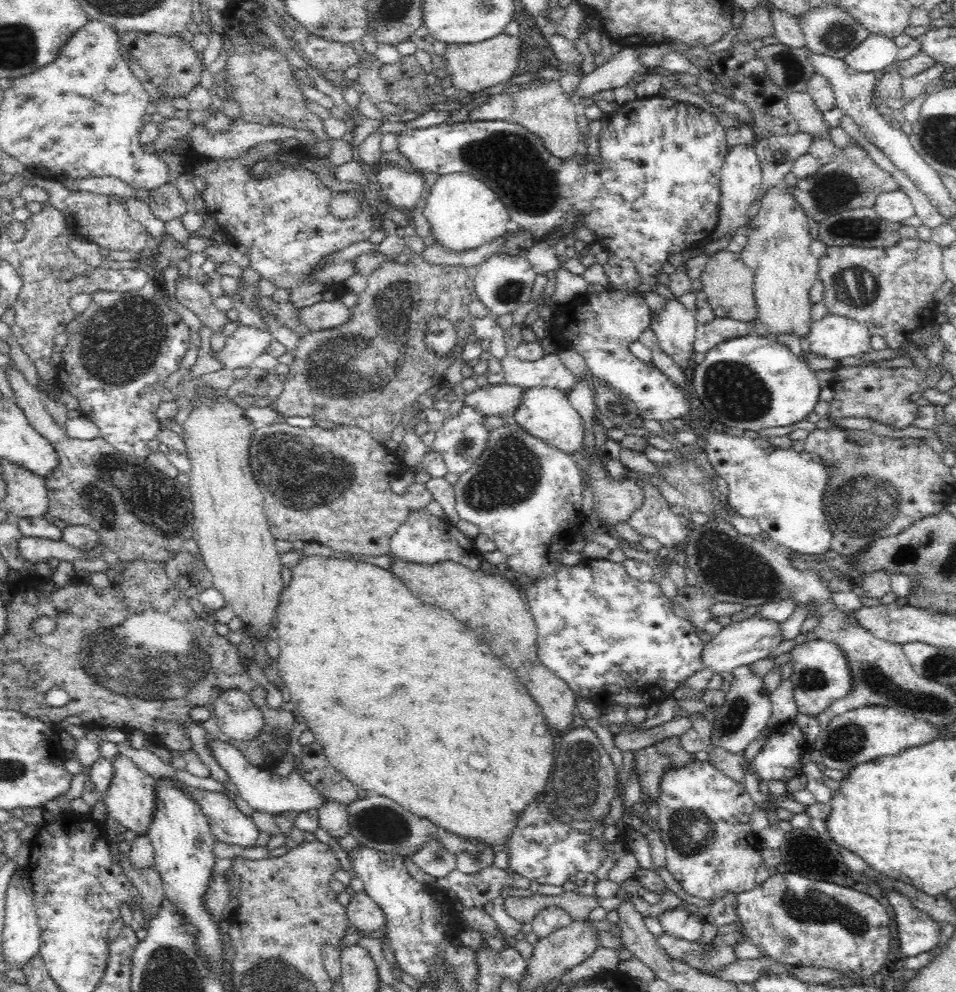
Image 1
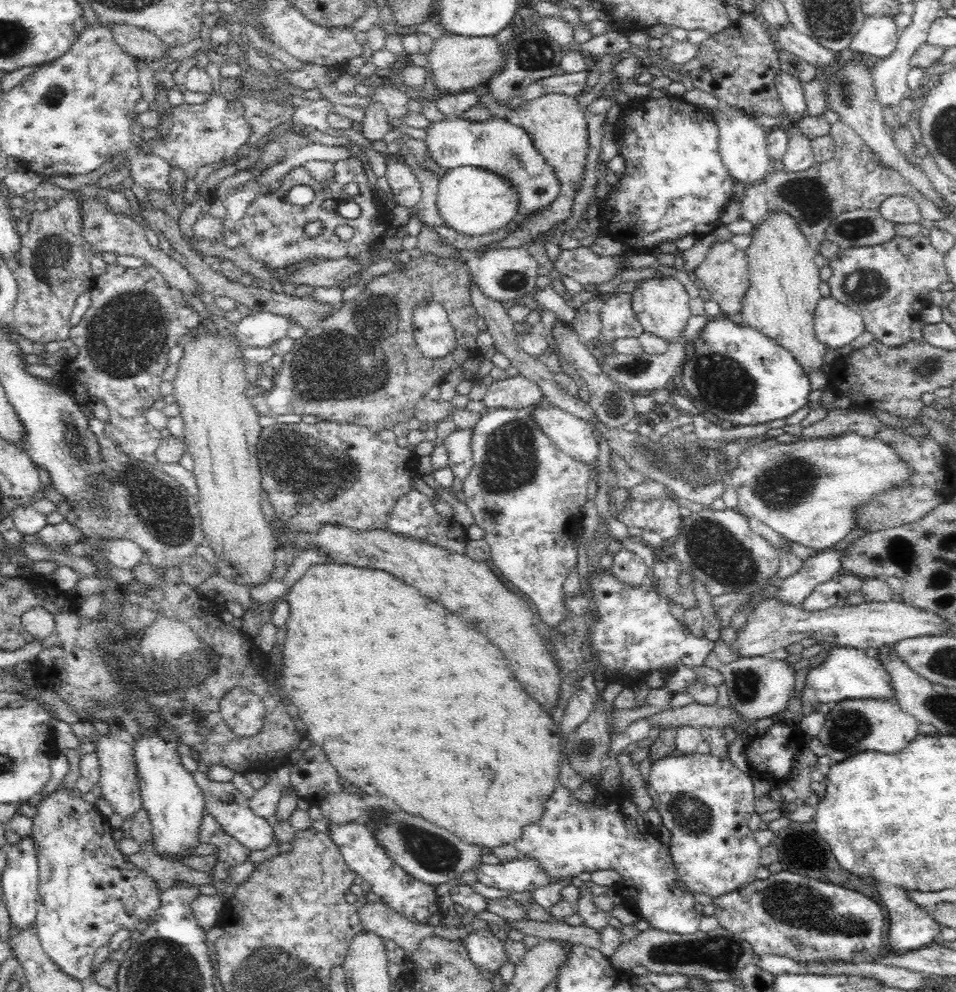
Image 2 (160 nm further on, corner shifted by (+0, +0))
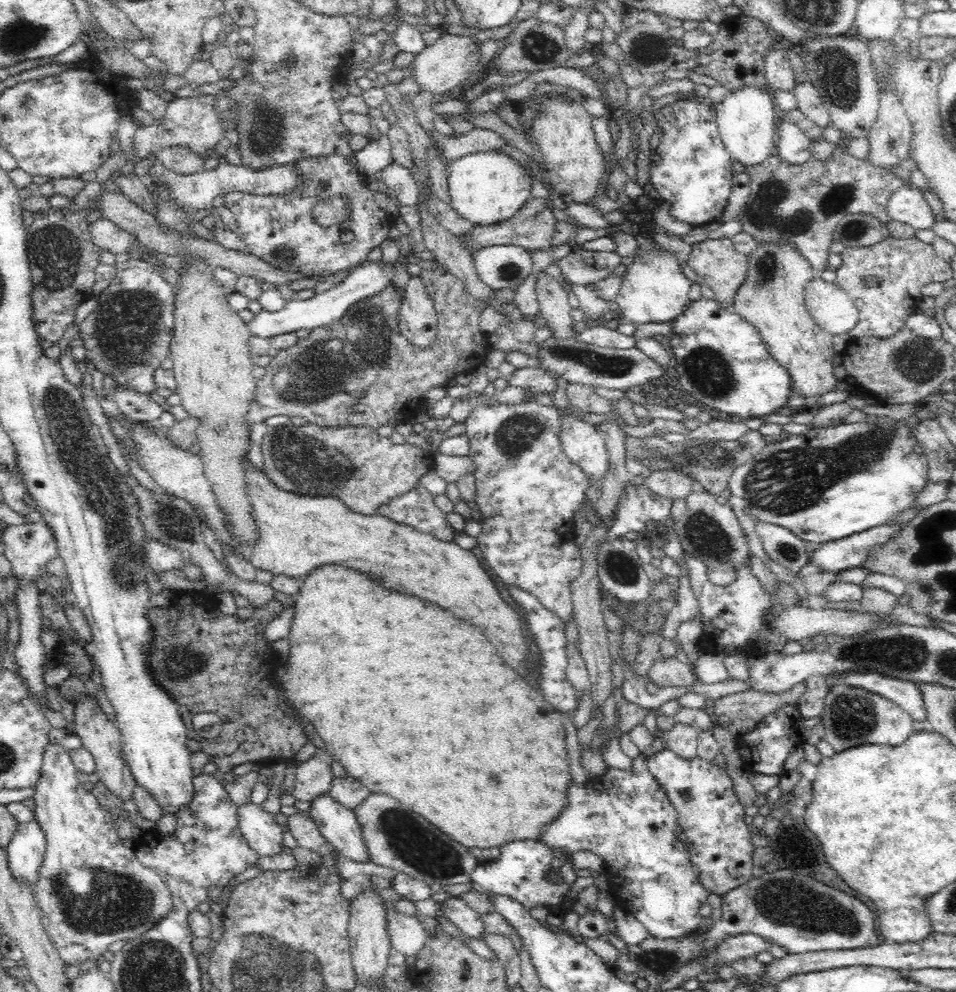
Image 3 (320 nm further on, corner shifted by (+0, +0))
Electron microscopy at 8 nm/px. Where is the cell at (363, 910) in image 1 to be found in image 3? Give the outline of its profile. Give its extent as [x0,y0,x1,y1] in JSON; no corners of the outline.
[386,910,427,958]

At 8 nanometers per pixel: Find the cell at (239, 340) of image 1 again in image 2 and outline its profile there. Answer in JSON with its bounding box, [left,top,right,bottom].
[234,311,294,349]

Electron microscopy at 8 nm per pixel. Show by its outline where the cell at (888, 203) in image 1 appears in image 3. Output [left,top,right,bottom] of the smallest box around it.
[887,182,934,230]

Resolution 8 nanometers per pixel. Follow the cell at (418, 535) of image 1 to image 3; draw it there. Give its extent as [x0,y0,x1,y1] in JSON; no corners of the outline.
[379,486,456,542]

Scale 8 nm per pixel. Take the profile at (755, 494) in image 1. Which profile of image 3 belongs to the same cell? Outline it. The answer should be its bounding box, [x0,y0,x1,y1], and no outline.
[728,416,928,545]

